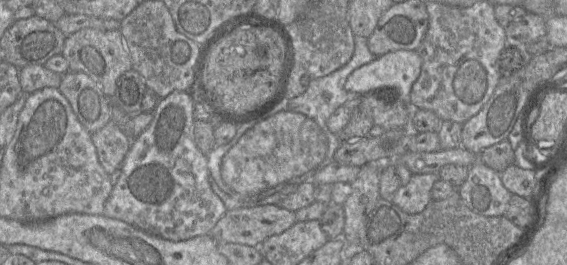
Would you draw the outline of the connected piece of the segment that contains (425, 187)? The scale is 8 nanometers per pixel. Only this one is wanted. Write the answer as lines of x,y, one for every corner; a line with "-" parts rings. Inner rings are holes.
438,173
412,174
409,182
397,189
391,201
408,214
420,213
432,201
431,190
438,179

